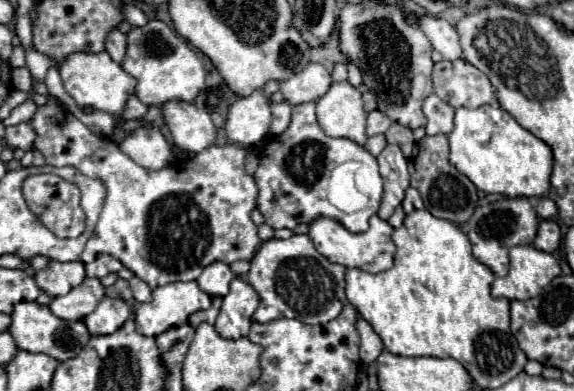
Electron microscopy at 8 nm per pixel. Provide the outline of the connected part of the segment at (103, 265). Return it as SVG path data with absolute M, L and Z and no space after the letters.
M98 255L92 263L86 265L86 275L88 277L104 277L108 273L118 273L122 269L122 263L114 259L112 255Z

